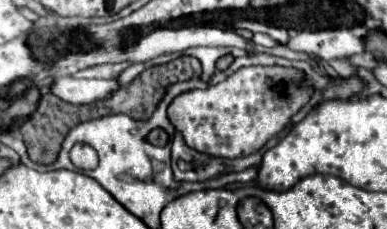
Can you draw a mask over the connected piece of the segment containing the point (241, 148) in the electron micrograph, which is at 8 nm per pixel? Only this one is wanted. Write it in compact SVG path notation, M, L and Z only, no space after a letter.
M243 67L235 71L231 77L227 77L223 83L211 85L207 89L193 89L177 95L167 111L169 121L173 127L183 135L187 147L213 155L223 159L235 159L245 157L255 151L259 151L271 137L275 137L283 127L289 123L289 119L305 105L309 103L314 89L311 85L303 83L305 73L293 67Z

